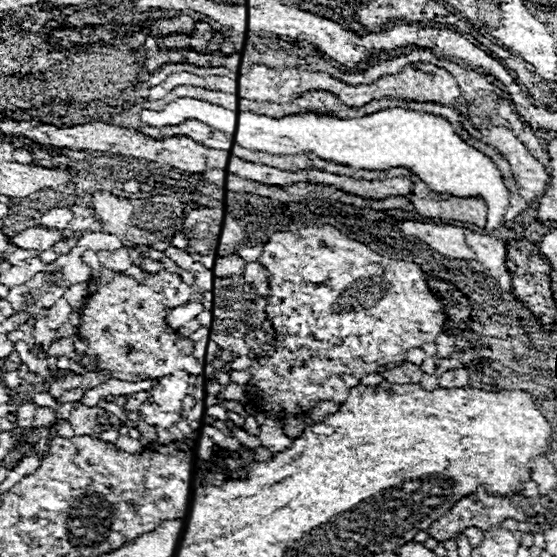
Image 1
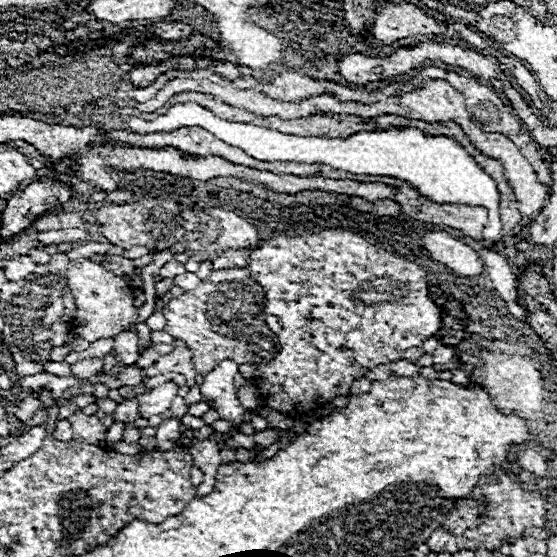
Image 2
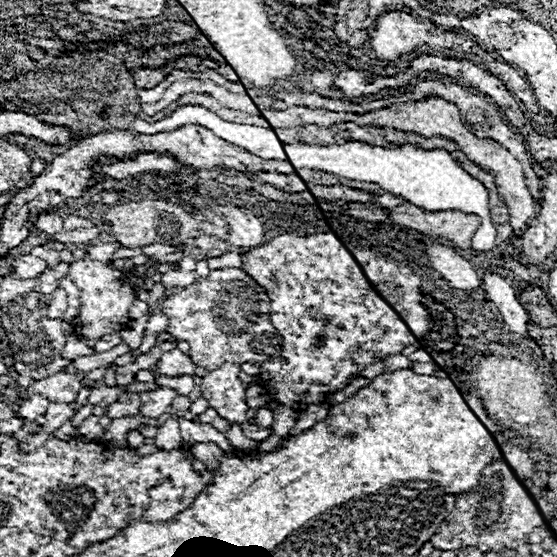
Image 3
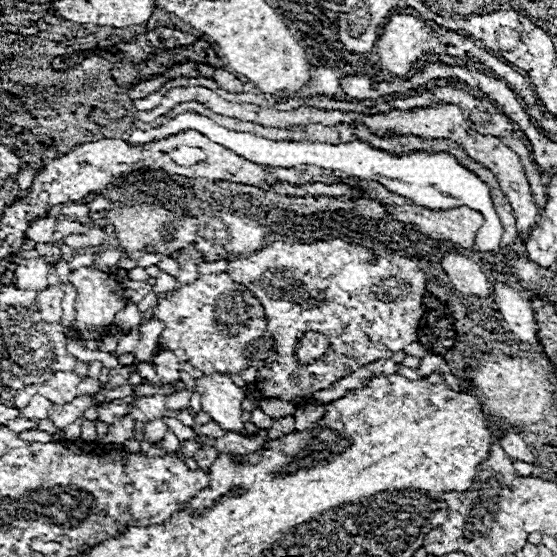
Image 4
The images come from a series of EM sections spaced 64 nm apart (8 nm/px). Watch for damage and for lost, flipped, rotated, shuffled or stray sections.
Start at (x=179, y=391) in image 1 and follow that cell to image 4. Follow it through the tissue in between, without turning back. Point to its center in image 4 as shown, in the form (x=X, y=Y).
(x=148, y=408)

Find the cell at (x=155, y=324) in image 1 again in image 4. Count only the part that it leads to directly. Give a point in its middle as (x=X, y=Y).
(x=100, y=296)

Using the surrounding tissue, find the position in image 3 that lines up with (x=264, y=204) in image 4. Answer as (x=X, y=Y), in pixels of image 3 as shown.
(x=269, y=200)

